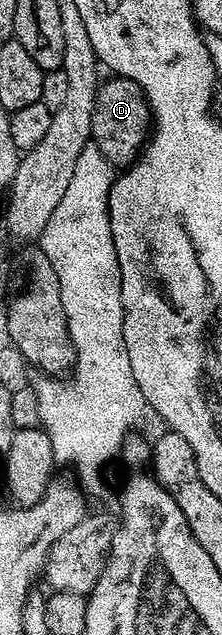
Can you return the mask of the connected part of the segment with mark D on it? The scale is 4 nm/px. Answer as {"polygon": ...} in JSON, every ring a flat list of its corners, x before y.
{"polygon":[[110,75,99,84,96,103,92,107,92,131,90,139,93,148,108,159,115,167,129,167,138,160,152,132,152,110,146,104,146,92,127,77]]}

